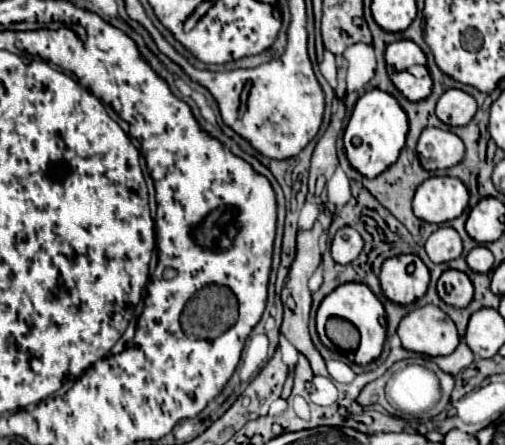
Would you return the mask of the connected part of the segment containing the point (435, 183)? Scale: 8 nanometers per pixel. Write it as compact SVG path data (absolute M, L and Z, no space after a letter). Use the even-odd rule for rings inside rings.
M430 177L414 195L414 213L426 223L446 223L464 213L470 193L456 177Z

